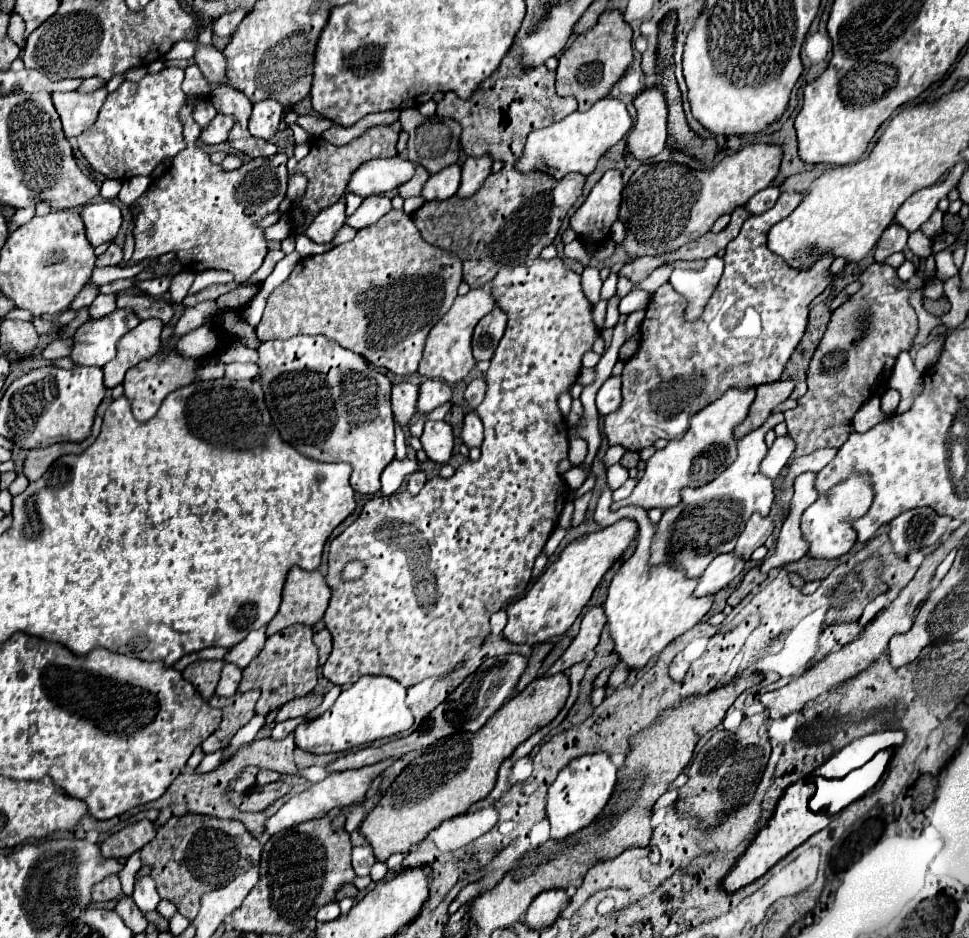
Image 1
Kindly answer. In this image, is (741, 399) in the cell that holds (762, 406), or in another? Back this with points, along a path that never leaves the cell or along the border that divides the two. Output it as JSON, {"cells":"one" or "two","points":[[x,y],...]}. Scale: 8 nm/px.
{"cells":"two","points":[[737,441],[733,435],[734,428],[748,415],[750,406],[752,405],[754,398],[756,397],[757,387]]}

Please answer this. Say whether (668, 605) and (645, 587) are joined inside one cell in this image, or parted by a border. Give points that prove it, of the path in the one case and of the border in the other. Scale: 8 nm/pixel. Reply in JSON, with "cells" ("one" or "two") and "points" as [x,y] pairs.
{"cells":"one","points":[[662,588]]}

